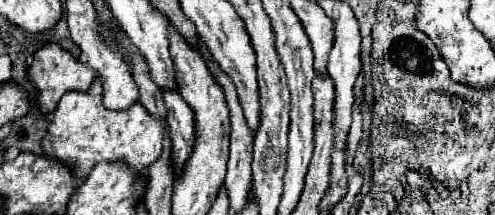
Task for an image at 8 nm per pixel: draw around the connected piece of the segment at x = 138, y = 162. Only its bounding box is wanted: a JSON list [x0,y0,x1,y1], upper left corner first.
[42,90,166,178]

